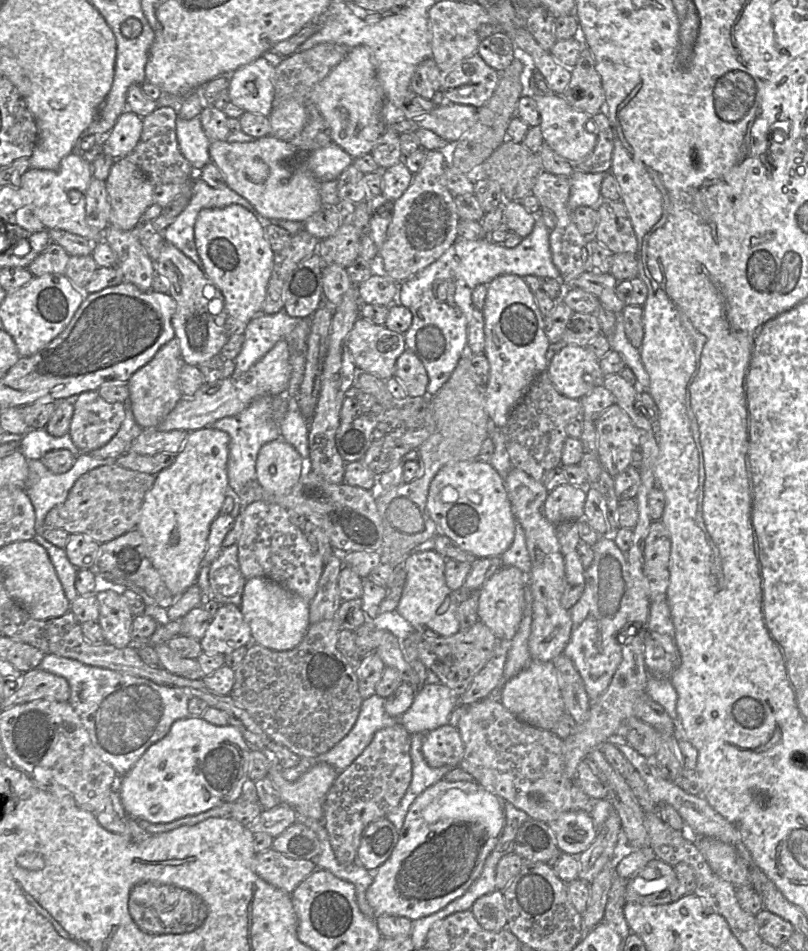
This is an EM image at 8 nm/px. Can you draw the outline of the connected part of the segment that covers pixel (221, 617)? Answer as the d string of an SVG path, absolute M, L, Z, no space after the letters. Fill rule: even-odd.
M231 603L220 605L199 642L202 651L209 655L226 655L242 646L248 647L252 635L240 607Z

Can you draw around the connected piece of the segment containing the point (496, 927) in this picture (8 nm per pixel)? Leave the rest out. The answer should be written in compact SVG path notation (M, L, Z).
M496 889L478 898L471 911L482 928L498 932L507 926L503 891Z

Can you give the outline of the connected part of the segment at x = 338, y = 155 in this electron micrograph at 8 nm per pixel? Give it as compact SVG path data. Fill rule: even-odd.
M272 135L251 142L211 140L209 145L211 162L222 171L227 186L247 199L260 216L268 220L305 222L323 207L321 182L337 180L354 159L333 142L315 150L297 165L288 164L296 153L290 142Z

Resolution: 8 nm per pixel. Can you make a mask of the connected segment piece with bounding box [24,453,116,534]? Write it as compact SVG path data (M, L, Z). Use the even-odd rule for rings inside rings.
M80 453L69 471L54 474L42 464L41 460L28 460L29 471L24 490L34 506L37 533L42 533L47 513L66 500L70 489L81 475L109 462L116 462L116 460L106 460L93 457L88 453Z

